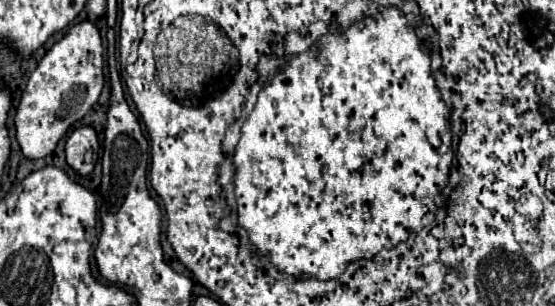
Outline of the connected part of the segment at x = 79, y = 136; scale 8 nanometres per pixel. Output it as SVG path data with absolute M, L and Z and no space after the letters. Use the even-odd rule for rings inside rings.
M78 127L66 141L66 163L78 173L88 175L94 167L84 163L84 155L90 149L98 149L98 139L92 127Z

